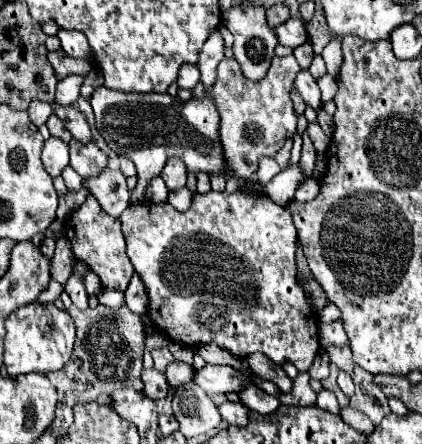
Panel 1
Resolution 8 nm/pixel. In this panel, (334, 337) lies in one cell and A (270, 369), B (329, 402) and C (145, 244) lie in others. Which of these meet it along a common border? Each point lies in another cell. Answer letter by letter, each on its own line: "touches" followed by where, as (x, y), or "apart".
A: apart
B: apart
C: touches (319, 337)

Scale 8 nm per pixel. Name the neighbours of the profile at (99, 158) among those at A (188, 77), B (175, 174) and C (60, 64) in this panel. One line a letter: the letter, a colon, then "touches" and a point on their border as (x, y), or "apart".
A: apart
B: apart
C: apart

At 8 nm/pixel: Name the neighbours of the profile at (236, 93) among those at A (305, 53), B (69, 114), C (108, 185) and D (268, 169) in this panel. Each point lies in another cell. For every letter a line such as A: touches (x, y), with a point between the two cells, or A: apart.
A: touches (297, 61)
B: apart
C: apart
D: touches (258, 164)

